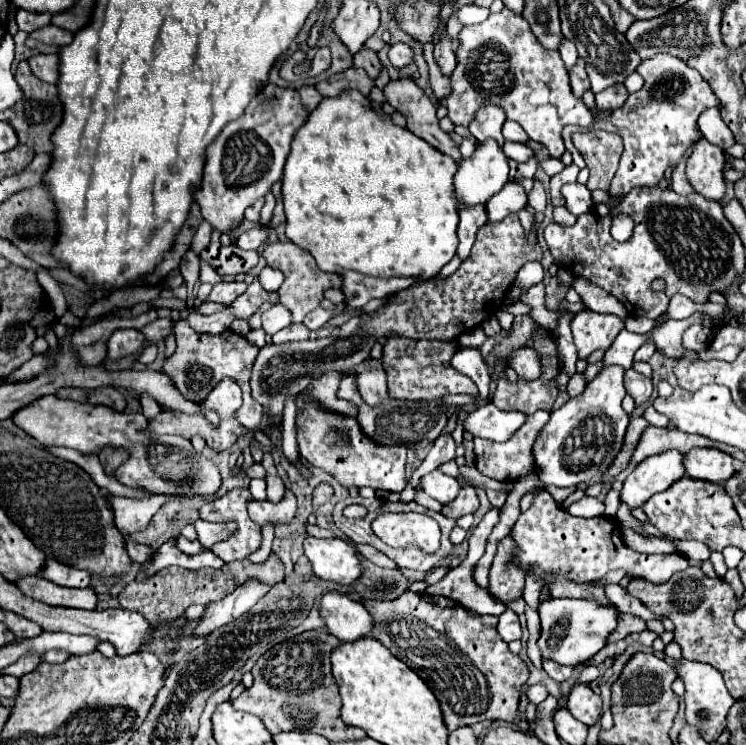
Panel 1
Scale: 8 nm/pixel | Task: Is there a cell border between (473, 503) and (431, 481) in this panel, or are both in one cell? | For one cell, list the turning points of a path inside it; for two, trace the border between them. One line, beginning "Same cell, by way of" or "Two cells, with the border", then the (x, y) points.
Two cells, with the border (444, 505), (451, 503), (453, 500), (455, 500), (455, 498), (459, 495), (459, 492), (462, 490), (462, 488)

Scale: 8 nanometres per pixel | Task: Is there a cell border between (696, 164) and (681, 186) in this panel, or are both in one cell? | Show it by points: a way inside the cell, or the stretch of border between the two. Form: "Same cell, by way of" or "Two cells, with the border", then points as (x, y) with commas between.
Two cells, with the border (690, 153), (690, 156), (686, 159), (686, 177), (687, 180), (689, 180), (689, 182), (692, 184), (692, 187), (695, 188), (696, 193)

